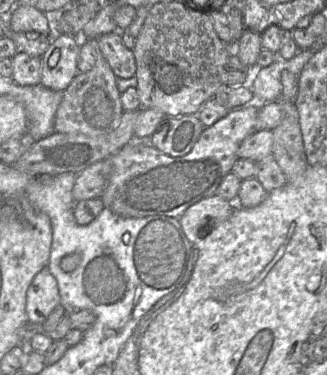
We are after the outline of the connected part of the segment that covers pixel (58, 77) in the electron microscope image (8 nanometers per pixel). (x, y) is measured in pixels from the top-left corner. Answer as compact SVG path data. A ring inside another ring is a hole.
M56 34L42 55L40 84L55 90L65 91L76 75L81 39L68 34Z

